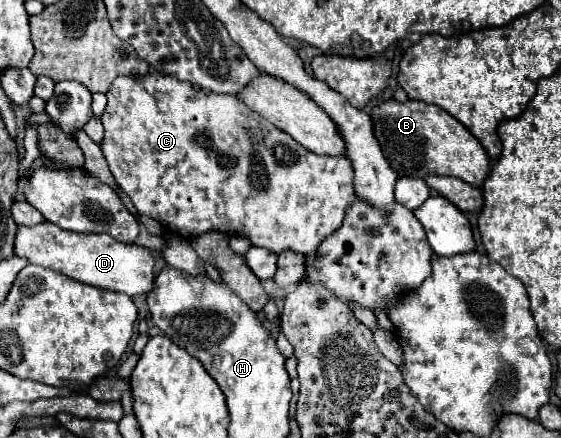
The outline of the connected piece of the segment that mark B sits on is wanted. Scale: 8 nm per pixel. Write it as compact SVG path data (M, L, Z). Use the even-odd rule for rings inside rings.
M383 100L371 110L371 122L375 138L397 176L455 176L479 188L489 174L489 156L483 146L465 126L439 106L421 100Z

